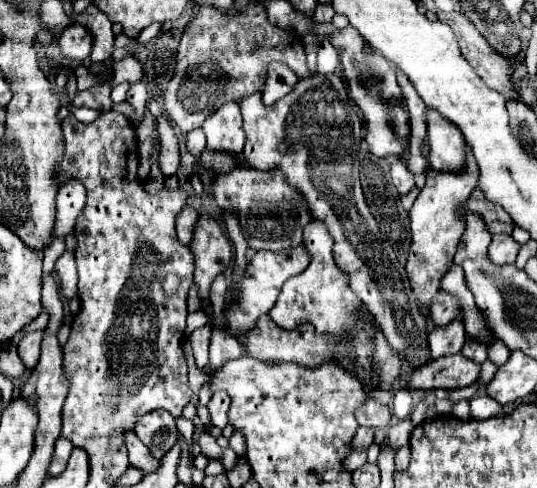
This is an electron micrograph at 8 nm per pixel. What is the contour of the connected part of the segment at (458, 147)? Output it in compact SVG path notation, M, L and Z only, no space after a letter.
M427 110L427 138L429 138L429 164L435 172L463 174L467 160L467 146L461 130L447 122L435 110Z

